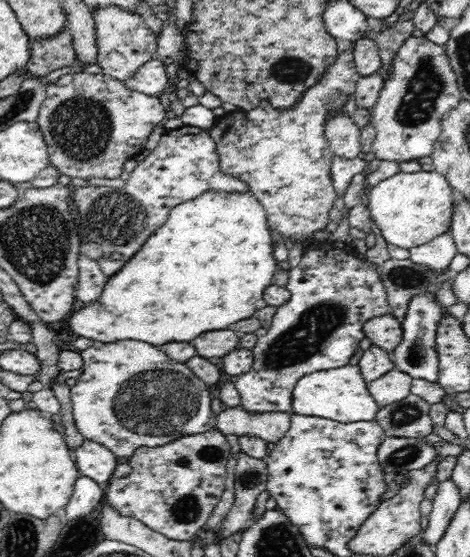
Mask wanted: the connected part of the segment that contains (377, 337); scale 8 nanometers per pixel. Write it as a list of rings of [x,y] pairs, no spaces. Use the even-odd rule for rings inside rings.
[[[388,314],[368,321],[363,326],[363,333],[366,341],[370,341],[371,344],[388,353],[394,351],[403,339],[400,321]]]

